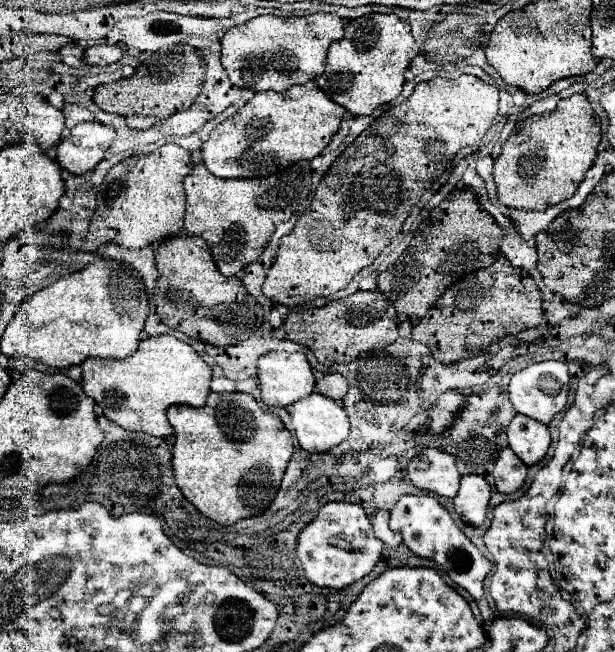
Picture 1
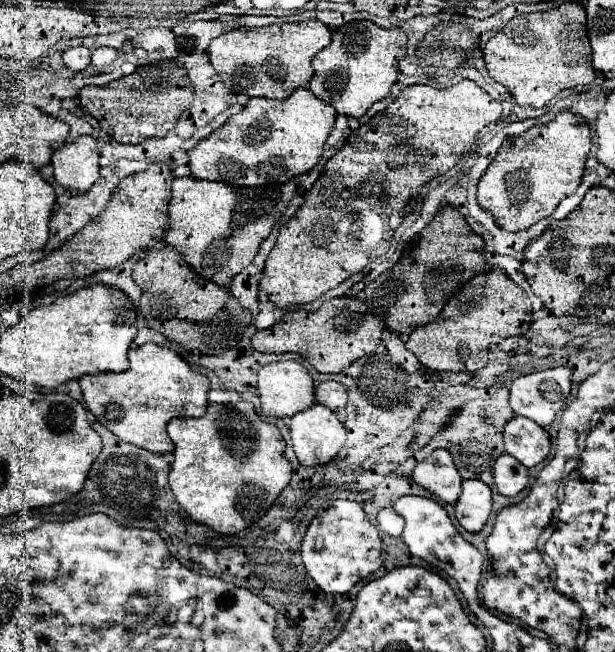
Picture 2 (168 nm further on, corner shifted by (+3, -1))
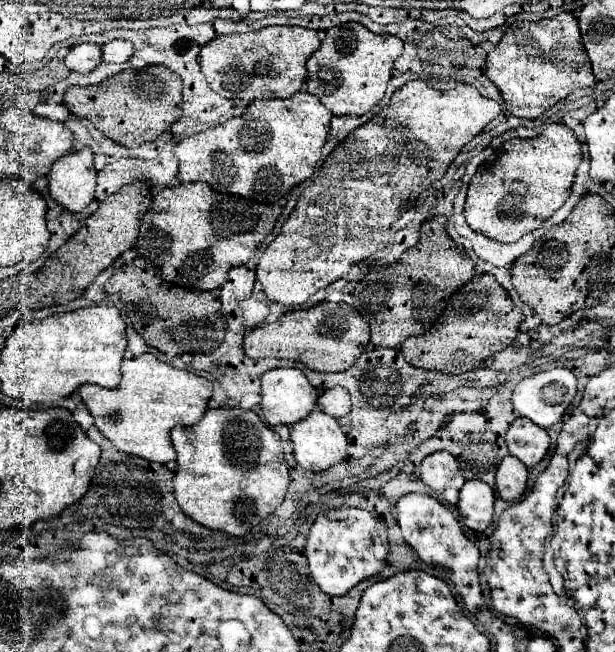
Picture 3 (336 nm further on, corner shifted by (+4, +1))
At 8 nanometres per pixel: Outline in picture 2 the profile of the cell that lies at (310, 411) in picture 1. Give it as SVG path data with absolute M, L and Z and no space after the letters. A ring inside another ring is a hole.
M313 404L309 410L291 418L291 442L303 466L331 462L345 442L345 426L333 410Z

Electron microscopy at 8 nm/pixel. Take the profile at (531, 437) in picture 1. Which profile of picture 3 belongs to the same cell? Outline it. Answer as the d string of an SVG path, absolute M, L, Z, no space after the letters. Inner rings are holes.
M520 416L506 432L506 444L512 456L524 462L528 468L536 466L550 448L550 436L544 428L532 420Z

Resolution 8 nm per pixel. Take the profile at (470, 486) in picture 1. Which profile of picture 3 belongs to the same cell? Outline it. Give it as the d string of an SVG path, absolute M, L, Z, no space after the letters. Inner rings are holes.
M468 480L460 490L458 510L464 524L474 530L482 532L490 526L494 516L494 490L482 480Z

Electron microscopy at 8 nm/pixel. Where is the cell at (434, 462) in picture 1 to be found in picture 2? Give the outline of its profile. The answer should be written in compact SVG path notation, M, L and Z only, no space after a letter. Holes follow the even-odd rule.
M443 448L431 452L423 462L419 462L413 468L411 478L415 484L429 490L437 500L447 504L455 504L461 494L463 478L459 476L451 454Z

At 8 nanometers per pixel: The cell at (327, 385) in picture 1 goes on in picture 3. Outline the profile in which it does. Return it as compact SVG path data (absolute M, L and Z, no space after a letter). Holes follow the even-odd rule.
M334 386L330 390L324 390L320 392L318 396L318 408L334 418L342 418L350 412L352 408L352 402L350 402L350 396L348 396L348 390L342 388L342 386Z

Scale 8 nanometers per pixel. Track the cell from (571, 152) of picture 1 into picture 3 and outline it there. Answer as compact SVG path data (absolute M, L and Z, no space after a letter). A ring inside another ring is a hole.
M564 124L548 128L530 140L512 138L494 150L492 158L476 170L464 204L466 222L474 232L500 244L510 244L542 226L570 196L574 172L582 162L580 142Z

